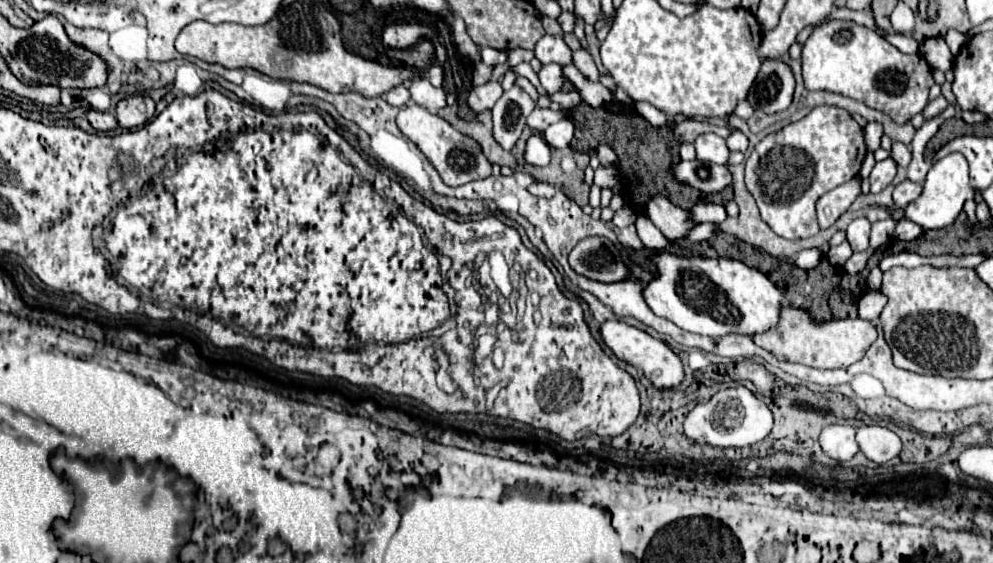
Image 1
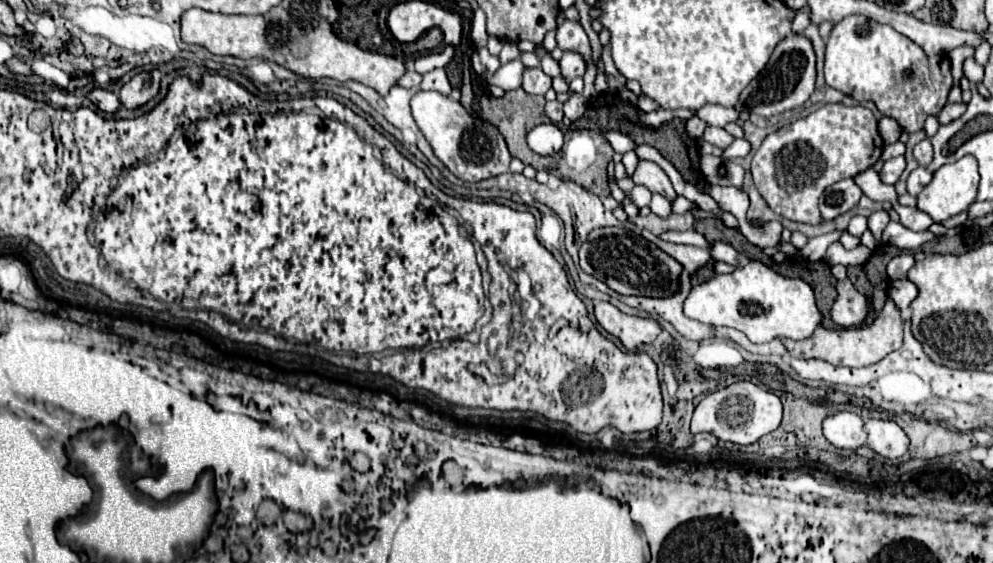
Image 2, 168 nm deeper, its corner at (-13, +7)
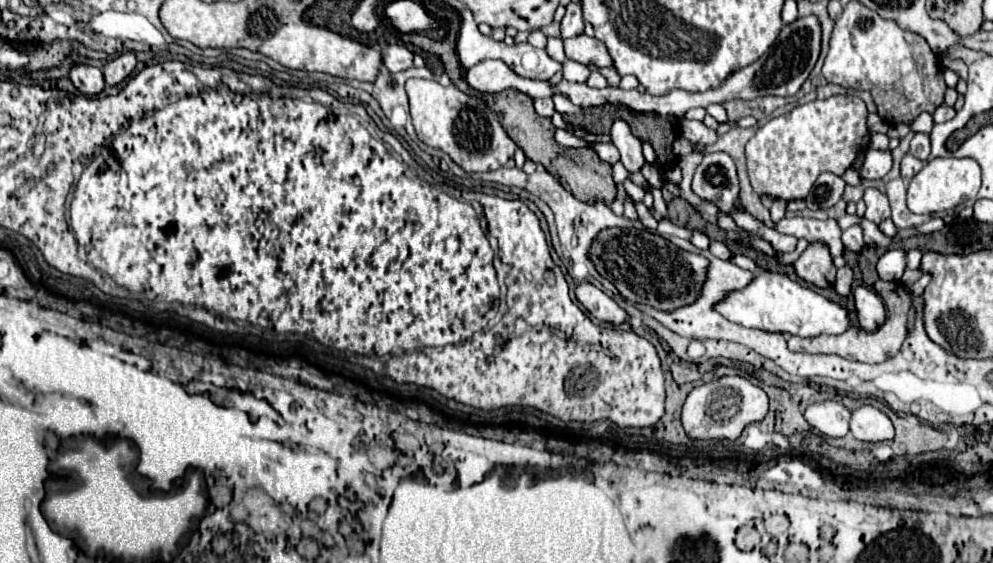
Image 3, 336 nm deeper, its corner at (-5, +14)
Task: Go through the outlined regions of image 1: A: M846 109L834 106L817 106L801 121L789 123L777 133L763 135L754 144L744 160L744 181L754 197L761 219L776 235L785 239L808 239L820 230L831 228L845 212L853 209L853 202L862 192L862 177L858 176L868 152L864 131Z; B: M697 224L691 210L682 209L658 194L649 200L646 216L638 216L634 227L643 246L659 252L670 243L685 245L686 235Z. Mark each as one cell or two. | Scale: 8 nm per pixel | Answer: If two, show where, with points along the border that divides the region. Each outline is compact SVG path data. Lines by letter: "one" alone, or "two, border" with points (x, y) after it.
A: two, border (857, 176), (827, 190), (816, 201), (815, 211), (820, 229)
B: two, border (646, 215), (657, 229), (670, 242)

